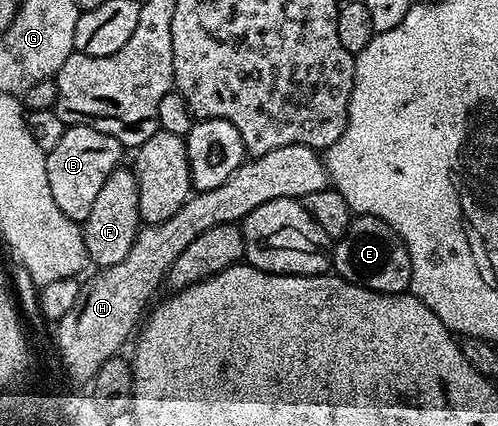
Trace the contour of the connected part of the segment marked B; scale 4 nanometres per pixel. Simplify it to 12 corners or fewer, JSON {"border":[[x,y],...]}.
{"border":[[65,127],[46,154],[58,210],[82,222],[121,163],[118,138]]}

